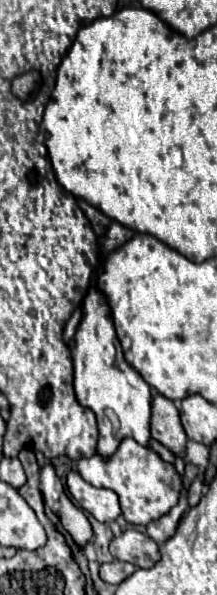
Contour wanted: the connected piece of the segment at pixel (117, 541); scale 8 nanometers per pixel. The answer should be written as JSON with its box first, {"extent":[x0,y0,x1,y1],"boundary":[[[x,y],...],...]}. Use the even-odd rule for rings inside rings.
{"extent":[109,530,159,568],"boundary":[[[125,530],[121,536],[113,538],[109,550],[113,558],[131,562],[139,568],[151,568],[159,560],[159,546],[147,534],[137,530]]]}

